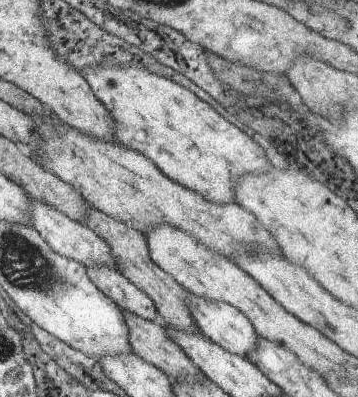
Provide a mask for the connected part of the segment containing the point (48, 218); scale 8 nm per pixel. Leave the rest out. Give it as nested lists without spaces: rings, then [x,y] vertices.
[[[31,197],[30,199],[32,229],[37,231],[51,245],[53,251],[81,263],[86,268],[93,267],[93,265],[107,265],[111,269],[118,269],[117,263],[113,259],[113,253],[111,253],[111,247],[99,235],[96,235],[85,225],[71,220],[61,211],[57,211],[55,207],[45,205],[37,199],[33,200]]]

